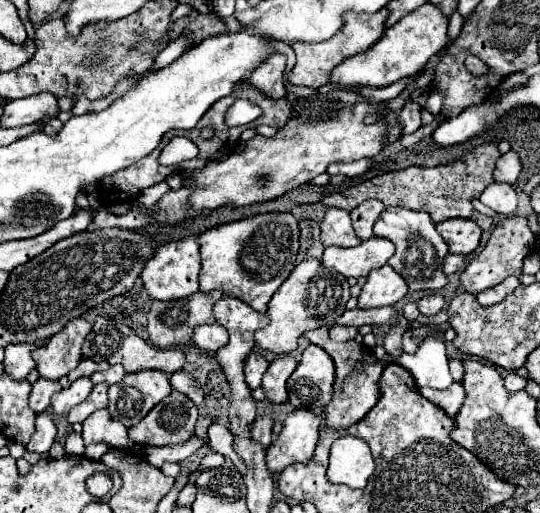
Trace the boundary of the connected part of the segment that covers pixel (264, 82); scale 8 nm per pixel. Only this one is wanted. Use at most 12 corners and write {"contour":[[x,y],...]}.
{"contour":[[273,53],[249,77],[269,97],[283,97],[287,57]]}

